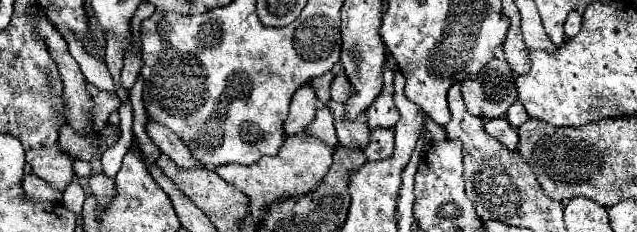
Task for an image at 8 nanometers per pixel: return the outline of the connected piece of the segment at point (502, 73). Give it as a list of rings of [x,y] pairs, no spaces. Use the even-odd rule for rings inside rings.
[[[493,58],[477,76],[461,84],[467,110],[479,118],[501,118],[517,100],[515,74],[505,60]]]

